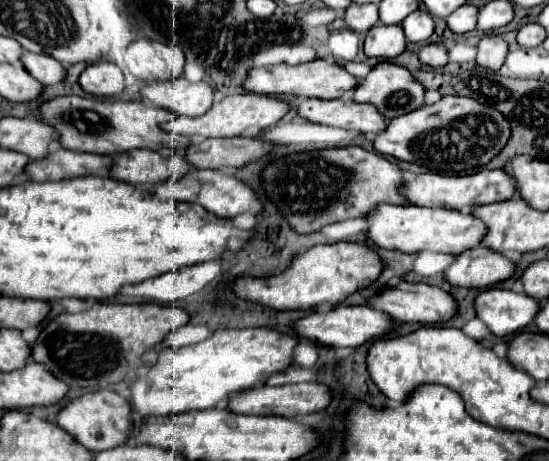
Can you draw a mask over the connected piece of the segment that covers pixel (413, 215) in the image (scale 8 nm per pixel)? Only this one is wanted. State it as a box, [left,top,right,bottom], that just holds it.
[367,205,487,255]

